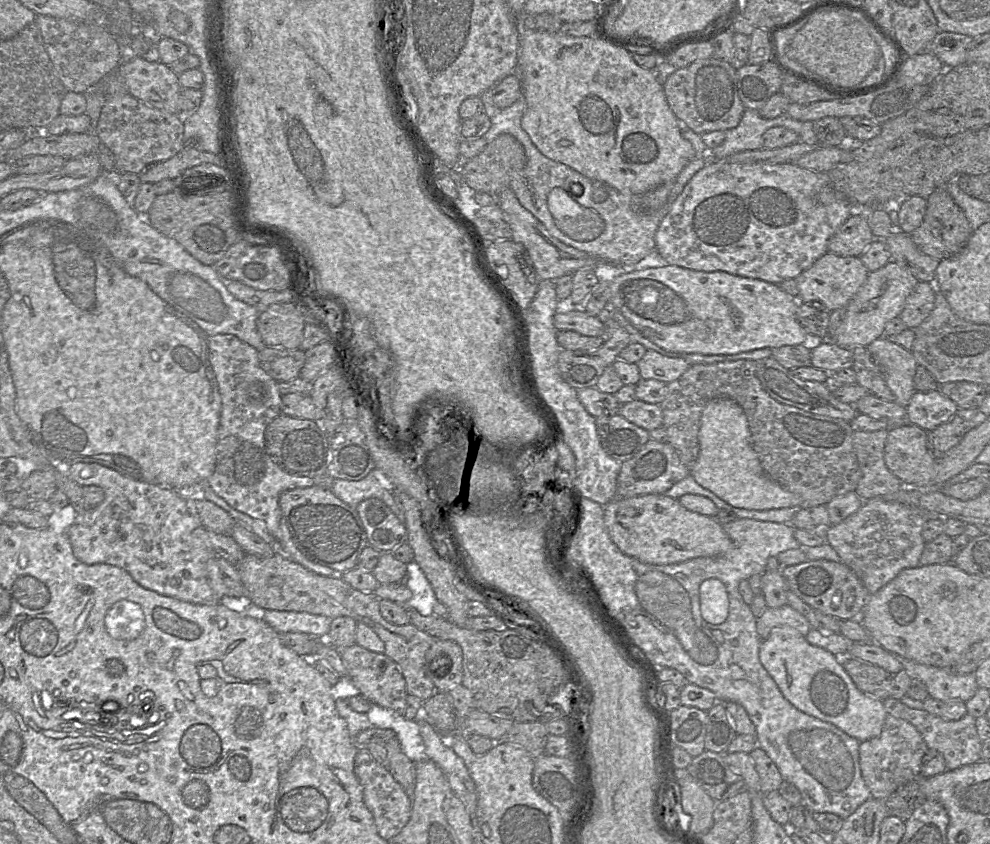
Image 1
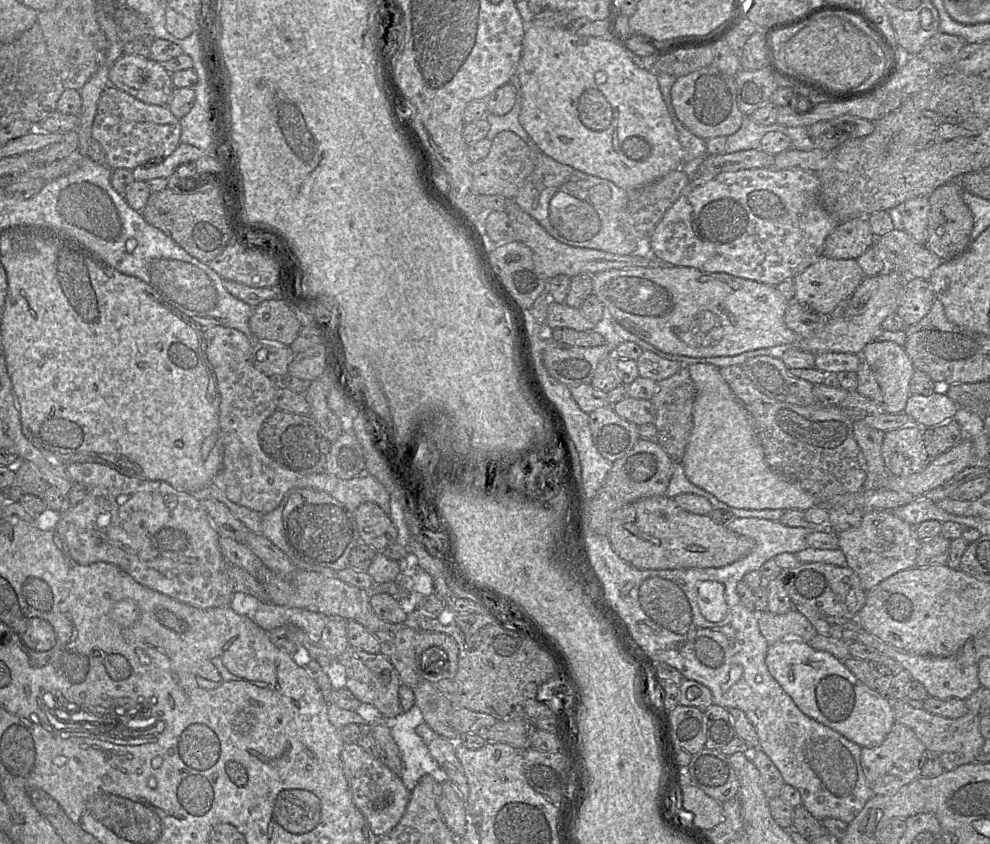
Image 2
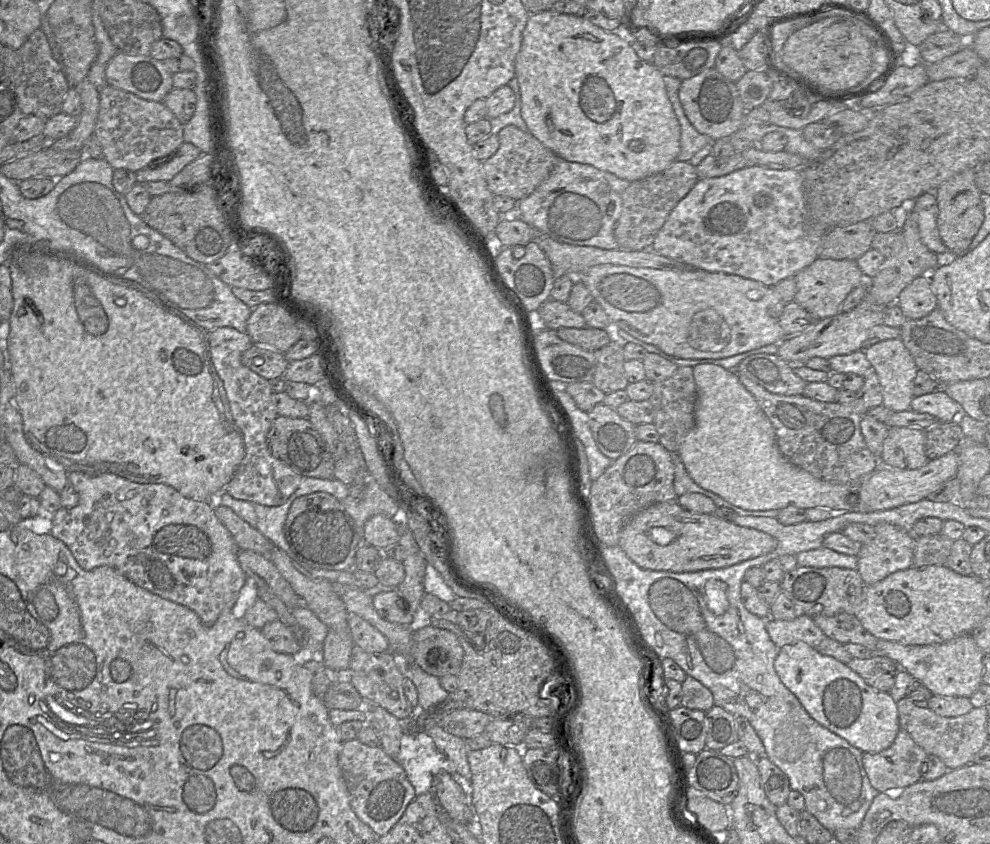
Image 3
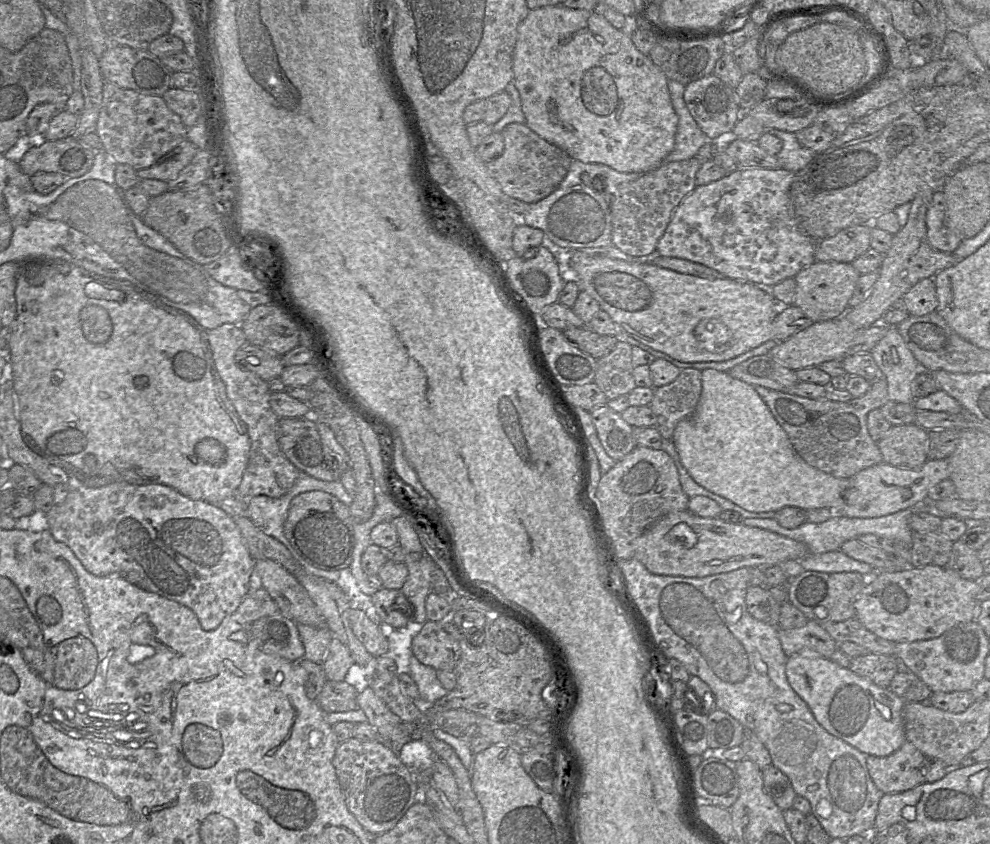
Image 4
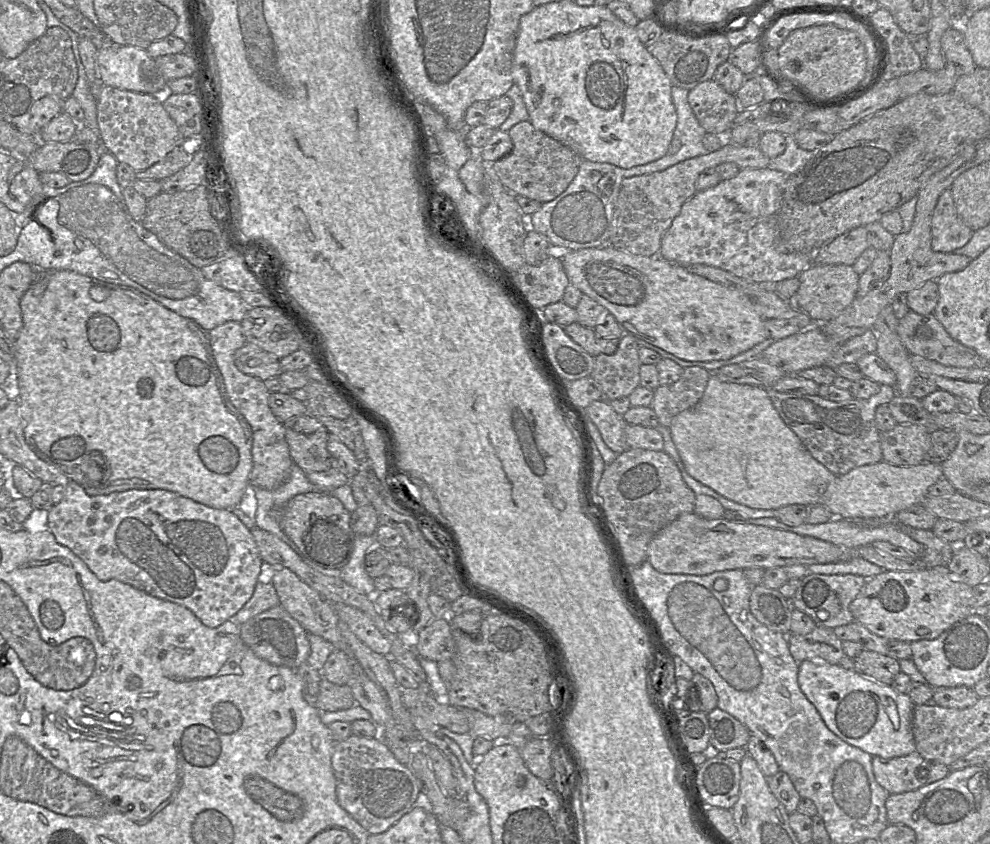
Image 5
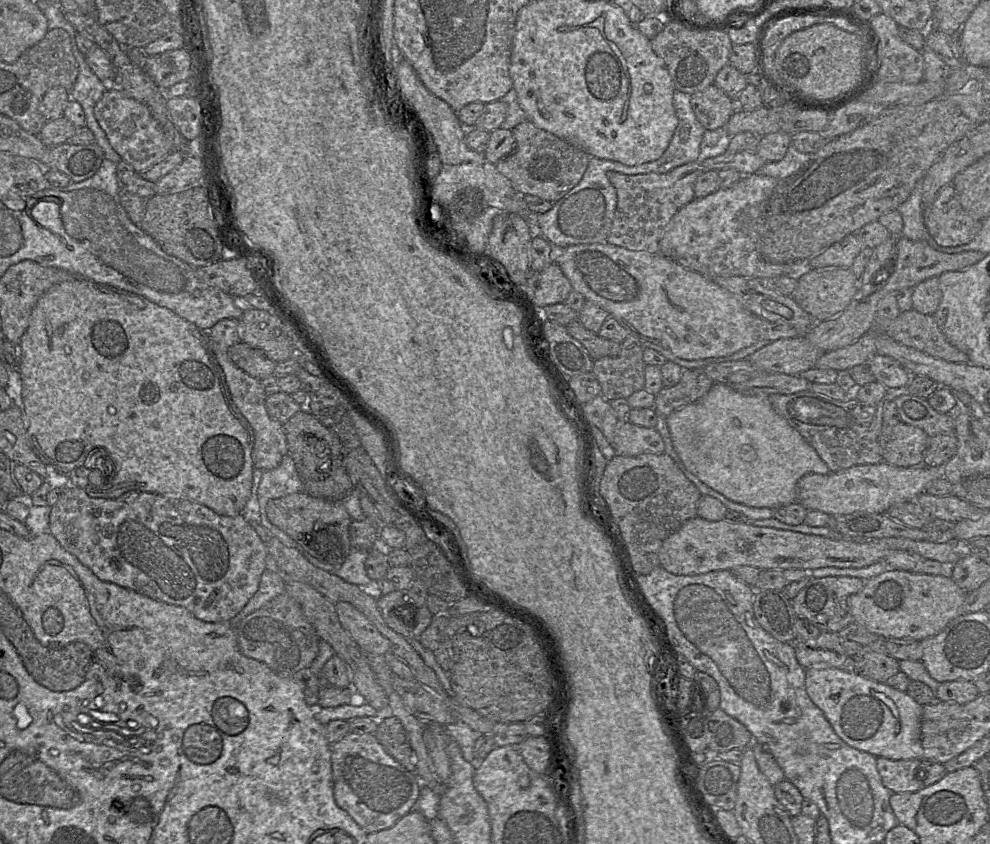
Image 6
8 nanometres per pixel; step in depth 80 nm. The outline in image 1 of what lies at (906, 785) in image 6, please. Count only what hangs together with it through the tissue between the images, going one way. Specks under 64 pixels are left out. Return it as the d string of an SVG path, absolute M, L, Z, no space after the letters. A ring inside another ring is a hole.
M888 713L879 736L860 742L859 762L871 797L886 799L900 786L922 777L921 769L928 747L919 731L909 722Z

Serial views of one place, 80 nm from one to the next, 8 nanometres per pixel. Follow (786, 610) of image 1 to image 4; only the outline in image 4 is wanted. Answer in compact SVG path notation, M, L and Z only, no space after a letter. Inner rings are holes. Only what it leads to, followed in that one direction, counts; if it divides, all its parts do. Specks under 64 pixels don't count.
M808 620L801 628L778 630L778 638L787 657L800 654L808 658L830 658L839 645L821 625L813 620Z

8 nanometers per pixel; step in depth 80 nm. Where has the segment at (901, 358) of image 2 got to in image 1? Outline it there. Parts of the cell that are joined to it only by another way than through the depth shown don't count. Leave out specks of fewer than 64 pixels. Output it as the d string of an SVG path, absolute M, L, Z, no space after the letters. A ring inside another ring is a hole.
M886 336L872 341L866 348L880 368L886 385L895 396L895 402L906 408L915 392L913 378L918 365L912 352L891 342Z

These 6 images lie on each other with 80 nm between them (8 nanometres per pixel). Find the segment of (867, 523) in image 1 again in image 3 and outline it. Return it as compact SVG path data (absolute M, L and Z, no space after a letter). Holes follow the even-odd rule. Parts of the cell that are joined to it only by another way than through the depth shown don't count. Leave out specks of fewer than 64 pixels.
M889 523L874 528L874 539L862 544L857 555L857 571L866 586L913 566L915 537L911 533Z

